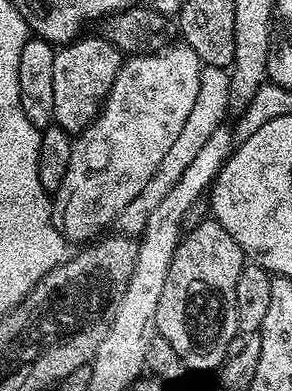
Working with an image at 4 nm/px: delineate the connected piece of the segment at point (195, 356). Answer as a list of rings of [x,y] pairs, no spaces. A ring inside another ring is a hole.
[[[216,221],[188,228],[173,254],[171,269],[163,285],[157,310],[157,334],[171,341],[190,372],[220,368],[229,355],[231,341],[237,336],[235,281],[247,262],[241,246]]]

